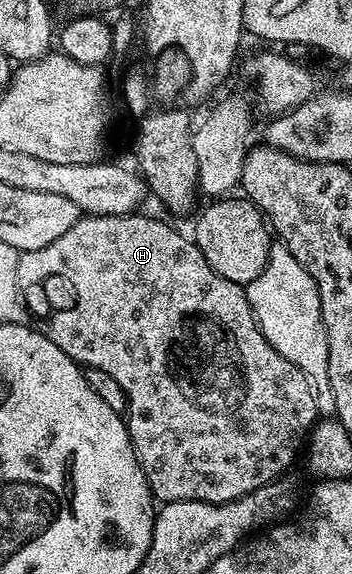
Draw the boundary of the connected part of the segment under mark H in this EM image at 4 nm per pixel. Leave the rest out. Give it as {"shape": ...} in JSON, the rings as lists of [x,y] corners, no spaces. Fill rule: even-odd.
{"shape":[[[83,215],[83,216],[81,216],[81,218],[80,218],[80,219],[79,219],[79,220],[78,220],[78,221],[77,221],[77,222],[76,222],[76,223],[75,223],[75,227],[71,227],[71,231],[66,231],[66,232],[65,232],[65,233],[64,233],[64,235],[59,235],[59,239],[55,239],[55,243],[47,243],[47,247],[39,247],[39,251],[27,251],[27,252],[26,252],[26,253],[21,253],[21,254],[20,254],[20,256],[18,256],[18,258],[17,258],[17,265],[16,265],[16,279],[17,279],[17,286],[18,286],[18,287],[19,287],[19,291],[20,291],[20,292],[21,292],[21,300],[22,300],[22,301],[24,301],[24,302],[25,302],[25,307],[26,307],[26,310],[28,310],[28,312],[29,312],[29,313],[30,313],[30,314],[32,314],[32,316],[33,316],[33,313],[34,313],[34,315],[35,315],[35,316],[37,316],[37,317],[38,317],[38,319],[39,319],[39,320],[41,320],[41,321],[42,321],[42,323],[41,323],[41,322],[40,322],[40,324],[41,324],[41,325],[42,325],[42,326],[43,326],[43,332],[44,332],[44,334],[45,334],[45,336],[46,336],[46,337],[49,337],[49,338],[50,338],[50,339],[52,339],[52,340],[53,340],[53,342],[54,342],[54,343],[55,343],[55,347],[59,347],[59,348],[60,348],[60,349],[62,349],[62,350],[63,350],[63,351],[64,351],[64,353],[66,353],[66,355],[67,355],[67,356],[68,356],[68,357],[70,357],[70,359],[71,359],[71,360],[72,360],[72,361],[75,361],[75,362],[78,362],[78,363],[80,363],[80,364],[81,364],[81,365],[82,365],[82,366],[85,366],[85,367],[88,367],[88,368],[90,368],[90,369],[98,369],[98,370],[99,370],[99,371],[107,371],[107,375],[111,375],[111,376],[112,376],[112,377],[114,377],[114,379],[116,379],[116,381],[117,381],[117,382],[119,382],[119,383],[120,383],[120,385],[121,385],[121,386],[122,386],[122,387],[123,387],[123,391],[124,391],[124,392],[125,392],[125,400],[126,400],[126,402],[127,402],[127,424],[128,424],[128,427],[129,427],[129,438],[130,438],[130,439],[131,439],[131,443],[132,443],[132,444],[133,444],[133,450],[134,450],[134,451],[135,451],[135,455],[136,455],[136,456],[137,456],[137,462],[138,462],[138,463],[140,463],[140,464],[141,464],[141,466],[142,466],[142,467],[143,467],[143,471],[144,471],[144,472],[145,472],[145,477],[146,477],[146,479],[147,479],[147,480],[148,480],[148,481],[149,481],[149,490],[150,490],[150,491],[152,491],[152,493],[153,493],[153,496],[154,496],[154,498],[156,498],[156,500],[157,500],[157,501],[158,501],[158,502],[161,502],[161,503],[164,503],[164,502],[167,502],[167,501],[206,501],[206,502],[207,502],[207,503],[211,503],[211,504],[212,504],[212,505],[222,505],[222,504],[223,504],[223,503],[227,503],[227,502],[228,502],[228,501],[237,501],[237,500],[239,500],[239,499],[240,499],[240,498],[241,498],[241,497],[242,497],[242,496],[243,496],[243,495],[247,495],[247,494],[248,494],[248,493],[250,493],[250,492],[251,492],[251,491],[255,491],[255,490],[256,490],[256,489],[258,489],[258,488],[259,488],[259,487],[263,487],[263,486],[264,486],[264,485],[271,485],[271,484],[273,484],[273,482],[274,482],[274,481],[276,481],[276,480],[278,480],[278,479],[281,479],[281,478],[284,478],[284,477],[285,477],[285,476],[286,476],[286,475],[285,475],[285,474],[284,474],[284,473],[285,473],[285,472],[287,472],[287,471],[288,471],[288,469],[289,469],[289,468],[291,468],[291,467],[292,467],[292,465],[293,465],[293,460],[295,460],[295,459],[296,459],[296,457],[297,457],[297,452],[299,452],[299,451],[300,451],[300,449],[301,449],[301,452],[302,452],[302,449],[303,449],[303,442],[304,442],[304,441],[305,441],[305,440],[306,440],[306,437],[307,437],[307,434],[308,434],[308,433],[309,433],[309,432],[310,432],[310,430],[312,430],[312,428],[313,428],[313,426],[314,426],[314,424],[315,424],[315,422],[316,422],[316,421],[317,421],[317,420],[318,420],[318,417],[319,417],[319,406],[318,406],[318,403],[317,403],[317,395],[316,395],[316,393],[314,393],[314,391],[313,391],[313,387],[312,387],[312,385],[310,385],[310,384],[309,384],[309,379],[308,379],[308,378],[307,378],[307,377],[305,377],[305,376],[304,376],[304,375],[303,375],[303,371],[299,371],[299,367],[295,367],[295,366],[294,366],[294,365],[292,365],[292,363],[290,363],[290,362],[289,362],[289,361],[288,361],[288,360],[287,360],[287,359],[283,359],[283,355],[279,355],[279,351],[275,351],[275,347],[271,347],[271,343],[267,343],[267,339],[266,339],[266,338],[265,338],[265,337],[264,337],[264,336],[263,336],[263,334],[261,334],[261,328],[260,328],[260,327],[258,327],[258,326],[257,326],[257,322],[256,322],[256,321],[254,321],[254,319],[253,319],[253,313],[252,313],[252,311],[250,311],[250,310],[249,310],[249,301],[248,301],[248,299],[246,299],[246,297],[245,297],[245,298],[243,298],[243,299],[242,299],[242,300],[238,300],[238,299],[237,299],[237,294],[238,294],[238,288],[239,288],[239,286],[237,286],[237,284],[236,284],[236,283],[234,283],[234,282],[233,282],[233,281],[232,281],[232,280],[231,280],[231,279],[223,279],[223,278],[222,278],[222,277],[218,277],[218,276],[217,276],[217,273],[216,273],[216,271],[215,271],[215,270],[213,270],[213,268],[211,268],[211,266],[210,266],[210,265],[209,265],[209,264],[208,264],[208,263],[207,263],[207,259],[206,259],[206,258],[205,258],[205,256],[204,256],[204,255],[203,255],[203,251],[199,251],[199,247],[198,247],[198,246],[197,246],[197,243],[196,243],[196,241],[194,241],[194,240],[192,240],[192,239],[190,239],[190,238],[189,238],[189,237],[188,237],[188,236],[186,236],[186,234],[185,234],[185,237],[186,237],[186,238],[185,238],[185,237],[184,237],[184,235],[183,235],[183,234],[181,234],[181,233],[180,233],[180,231],[179,231],[179,230],[177,230],[177,229],[172,229],[172,227],[171,227],[171,226],[169,226],[169,225],[168,225],[168,223],[167,223],[167,222],[165,222],[165,221],[156,221],[156,219],[155,219],[155,218],[153,218],[153,217],[137,217],[137,216],[141,216],[141,215],[126,215],[126,216],[123,216],[123,217],[98,217],[98,216],[96,216],[96,215]],[[237,305],[241,305],[241,317],[235,317],[235,306],[237,306]],[[221,324],[222,324],[222,325],[223,325],[223,326],[224,326],[224,327],[225,327],[225,328],[226,328],[226,329],[227,329],[227,331],[228,331],[228,333],[225,333],[225,334],[221,334]],[[161,363],[163,363],[163,364],[165,364],[165,365],[167,365],[167,364],[169,364],[169,363],[170,363],[170,365],[169,365],[169,369],[170,369],[170,371],[171,371],[171,372],[173,372],[173,373],[174,373],[174,374],[173,374],[173,375],[172,375],[172,377],[171,377],[171,381],[149,381],[149,377],[148,377],[148,375],[147,375],[147,374],[145,374],[145,373],[141,373],[141,369],[153,369],[153,368],[155,368],[155,367],[156,367],[156,365],[159,365],[159,364],[161,364]],[[235,401],[239,401],[239,403],[241,403],[241,405],[245,405],[245,407],[243,407],[243,413],[245,413],[245,415],[243,415],[243,421],[241,421],[241,423],[239,423],[239,425],[235,425],[235,423],[233,423],[233,421],[225,421],[225,419],[219,419],[219,423],[217,423],[217,407],[215,407],[215,405],[213,405],[213,403],[231,403],[231,405],[233,405],[233,403],[235,403]]]}

